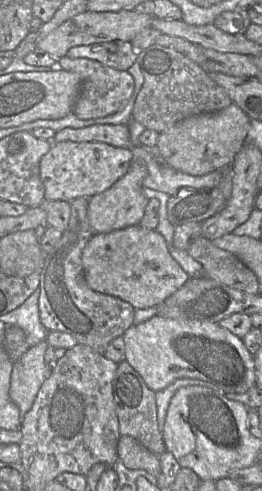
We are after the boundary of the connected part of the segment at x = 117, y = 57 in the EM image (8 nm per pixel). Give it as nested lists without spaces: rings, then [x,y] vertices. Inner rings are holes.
[[[116,40],[75,46],[69,49],[66,56],[72,59],[88,58],[99,61],[116,70],[128,71],[137,61],[138,52],[130,41]]]

